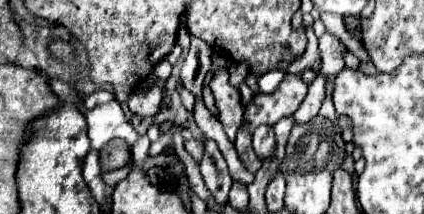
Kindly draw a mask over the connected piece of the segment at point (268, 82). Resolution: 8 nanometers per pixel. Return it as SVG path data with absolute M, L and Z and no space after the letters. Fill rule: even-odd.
M273 69L271 73L265 73L263 77L259 77L259 91L261 93L273 93L277 89L277 85L283 81L285 71L281 69Z

